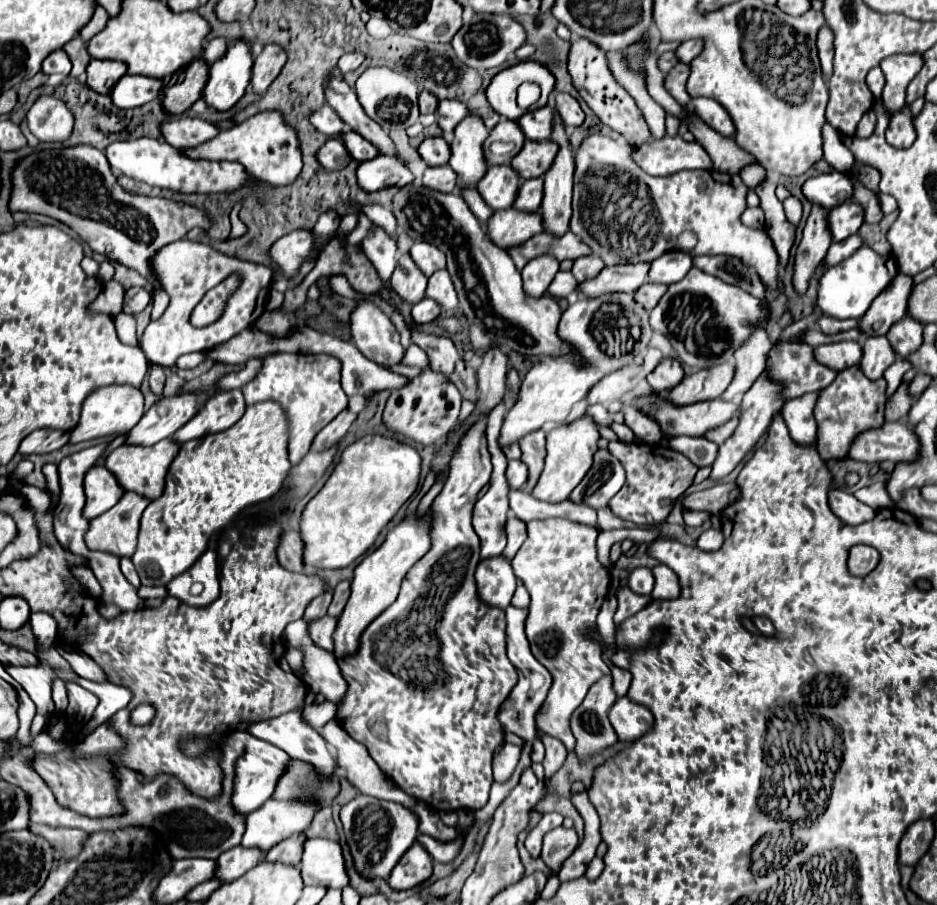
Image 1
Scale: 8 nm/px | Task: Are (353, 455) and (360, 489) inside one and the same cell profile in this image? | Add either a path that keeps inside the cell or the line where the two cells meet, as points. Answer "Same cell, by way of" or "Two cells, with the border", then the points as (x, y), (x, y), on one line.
Same cell, by way of (356, 472)

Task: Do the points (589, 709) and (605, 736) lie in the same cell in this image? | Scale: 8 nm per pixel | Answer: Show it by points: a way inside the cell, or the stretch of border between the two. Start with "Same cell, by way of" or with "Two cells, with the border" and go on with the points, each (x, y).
Same cell, by way of (593, 725)

